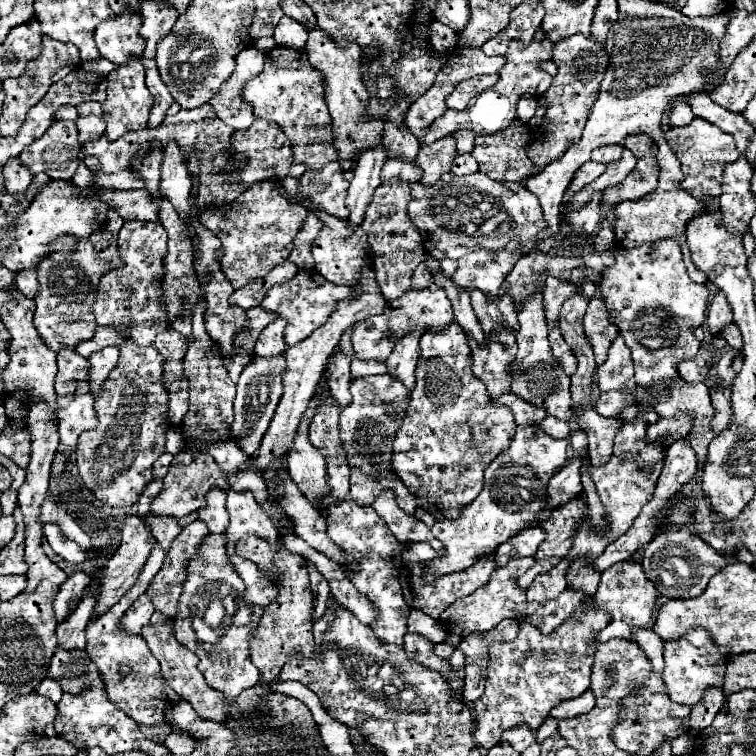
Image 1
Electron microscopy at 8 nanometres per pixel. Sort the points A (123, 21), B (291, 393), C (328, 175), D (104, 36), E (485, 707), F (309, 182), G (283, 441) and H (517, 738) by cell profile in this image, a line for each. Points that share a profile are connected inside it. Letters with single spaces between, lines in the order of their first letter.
A D
B G
C F
E
H

